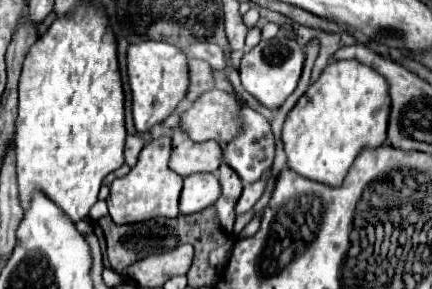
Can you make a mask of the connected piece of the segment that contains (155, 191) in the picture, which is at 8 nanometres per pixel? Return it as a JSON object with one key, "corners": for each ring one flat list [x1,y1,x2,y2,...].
{"corners":[[162,136,162,138,146,144,146,148,140,152,138,164,124,178,118,178,112,182,110,196,106,202,108,202,110,218,116,224,142,222,142,220,156,218,156,216,174,218,180,214,178,198,180,198,180,190,182,190,182,176,178,176,176,172,172,172,168,168,170,152,172,152,170,136]]}

